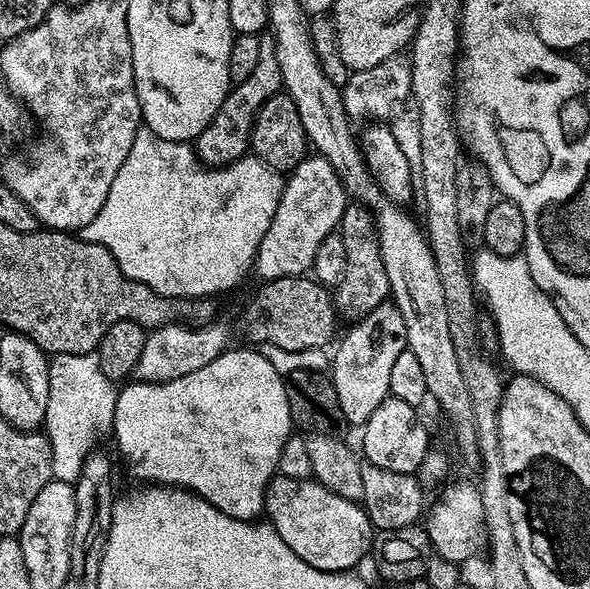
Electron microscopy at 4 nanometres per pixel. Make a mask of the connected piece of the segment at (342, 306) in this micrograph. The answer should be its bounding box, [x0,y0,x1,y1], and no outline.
[332,202,390,322]

